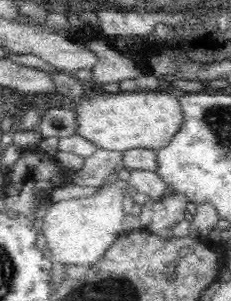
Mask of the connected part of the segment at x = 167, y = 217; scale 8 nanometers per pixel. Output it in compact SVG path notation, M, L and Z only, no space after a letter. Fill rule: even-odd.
M173 193L159 201L153 198L151 203L142 205L139 215L142 228L162 239L175 239L170 229L185 219L184 213L189 202L190 199L181 193Z

